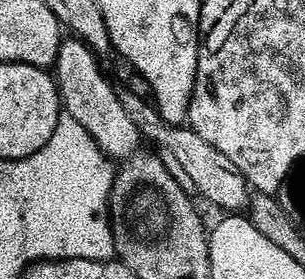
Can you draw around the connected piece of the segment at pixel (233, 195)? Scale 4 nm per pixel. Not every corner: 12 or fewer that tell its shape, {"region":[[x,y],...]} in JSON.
{"region":[[119,90],[143,140],[167,151],[212,206],[242,213],[252,188],[200,133]]}

